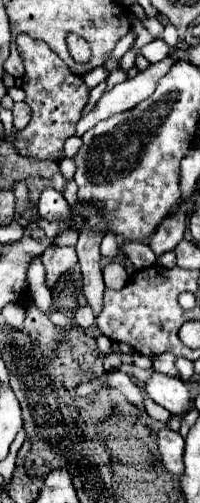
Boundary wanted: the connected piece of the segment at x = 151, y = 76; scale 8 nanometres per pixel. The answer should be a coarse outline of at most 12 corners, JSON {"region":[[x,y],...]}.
{"region":[[166,57],[104,93],[76,125],[84,135],[108,115],[136,107],[176,63]]}

